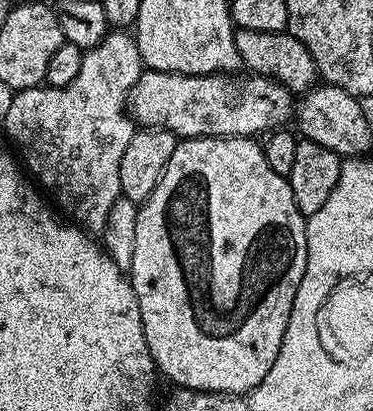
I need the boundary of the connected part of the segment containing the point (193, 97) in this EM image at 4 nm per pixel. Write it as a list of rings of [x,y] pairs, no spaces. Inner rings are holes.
[[[145,69],[130,88],[126,109],[133,122],[141,127],[156,126],[160,130],[169,130],[180,140],[246,138],[283,127],[287,123],[284,121],[294,114],[293,95],[271,78],[244,77],[248,78],[218,74],[171,74]]]

